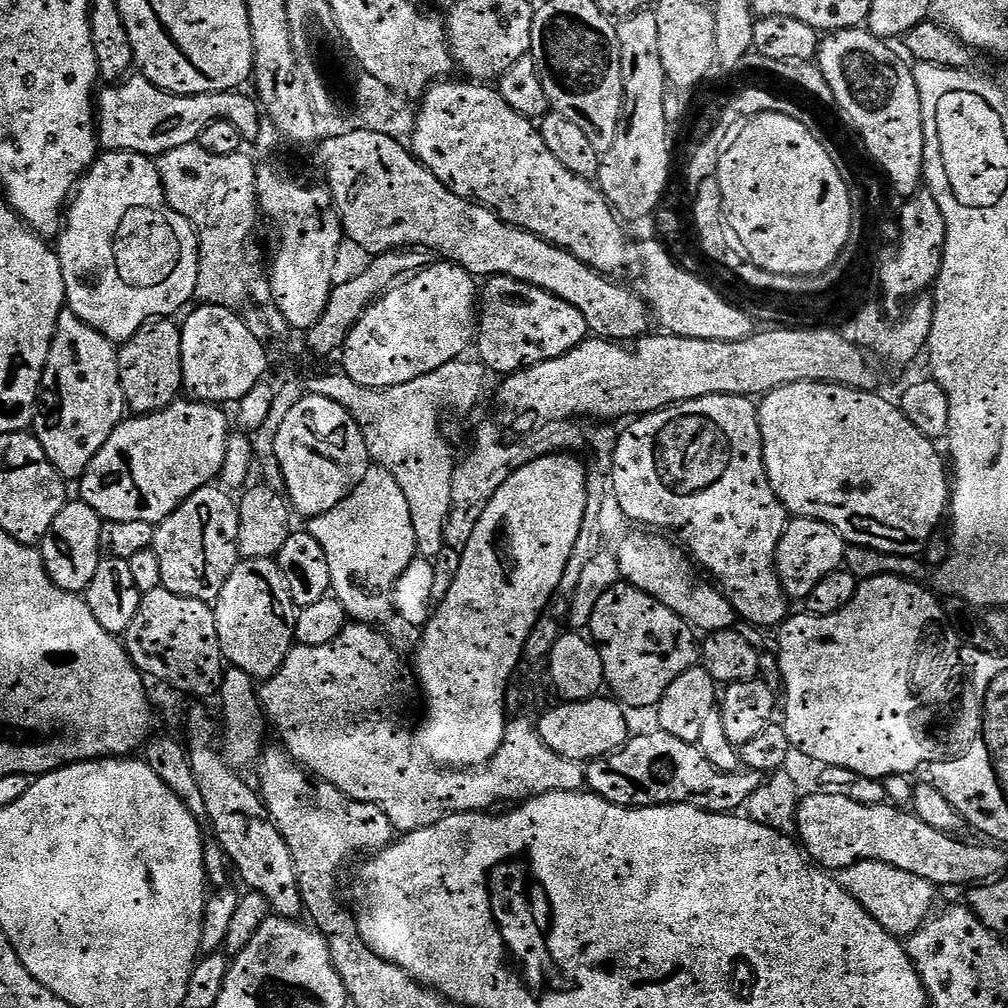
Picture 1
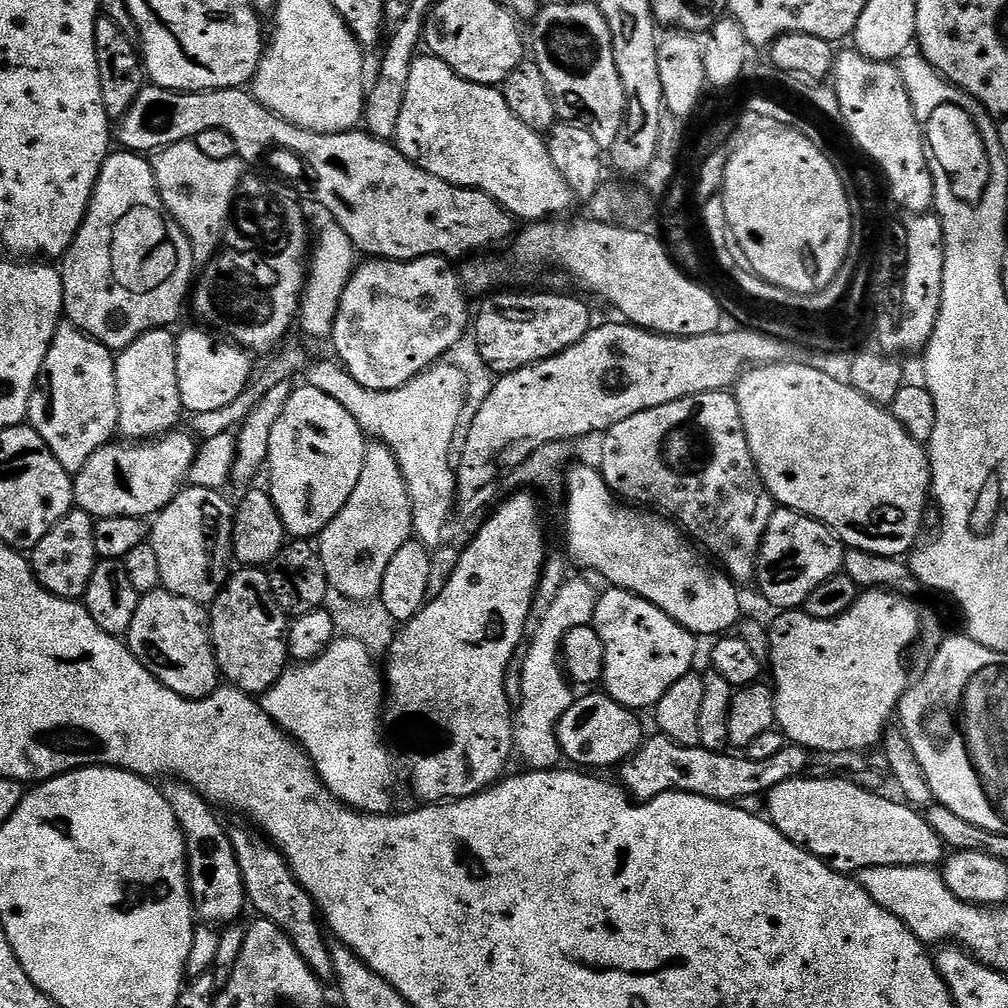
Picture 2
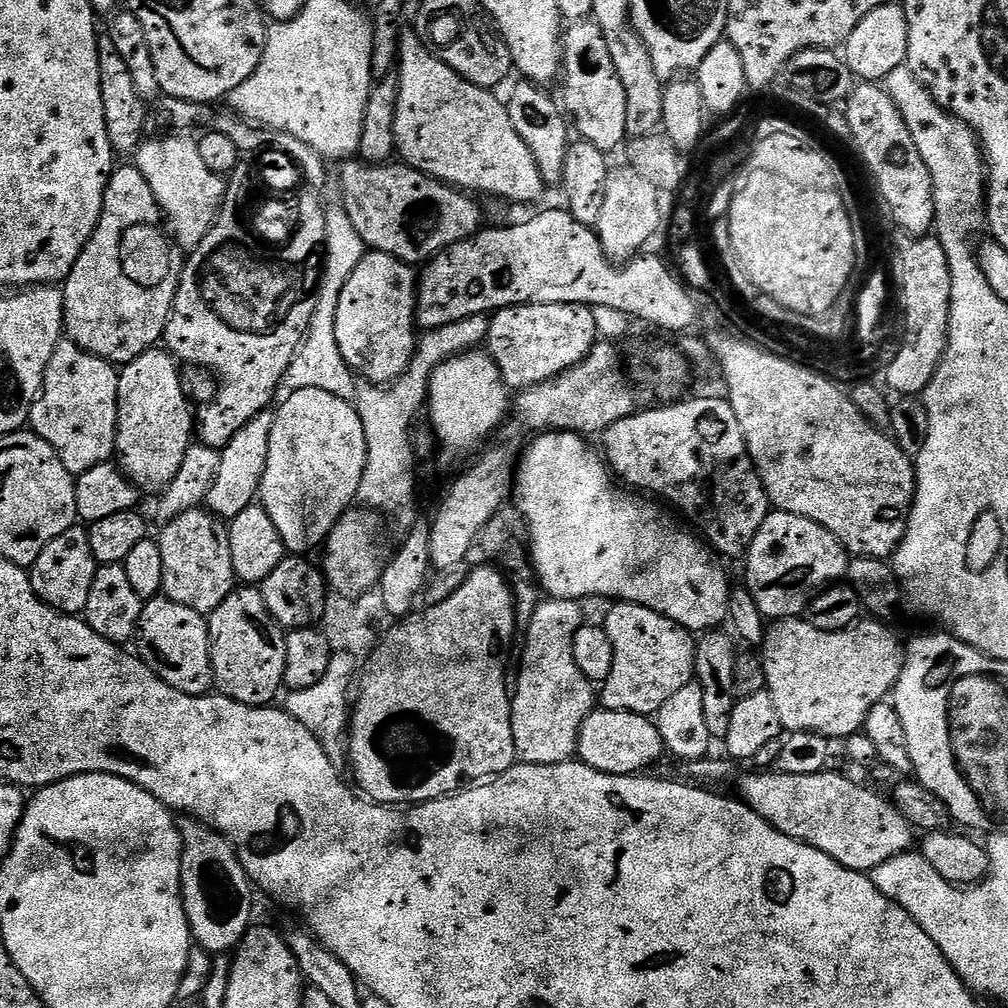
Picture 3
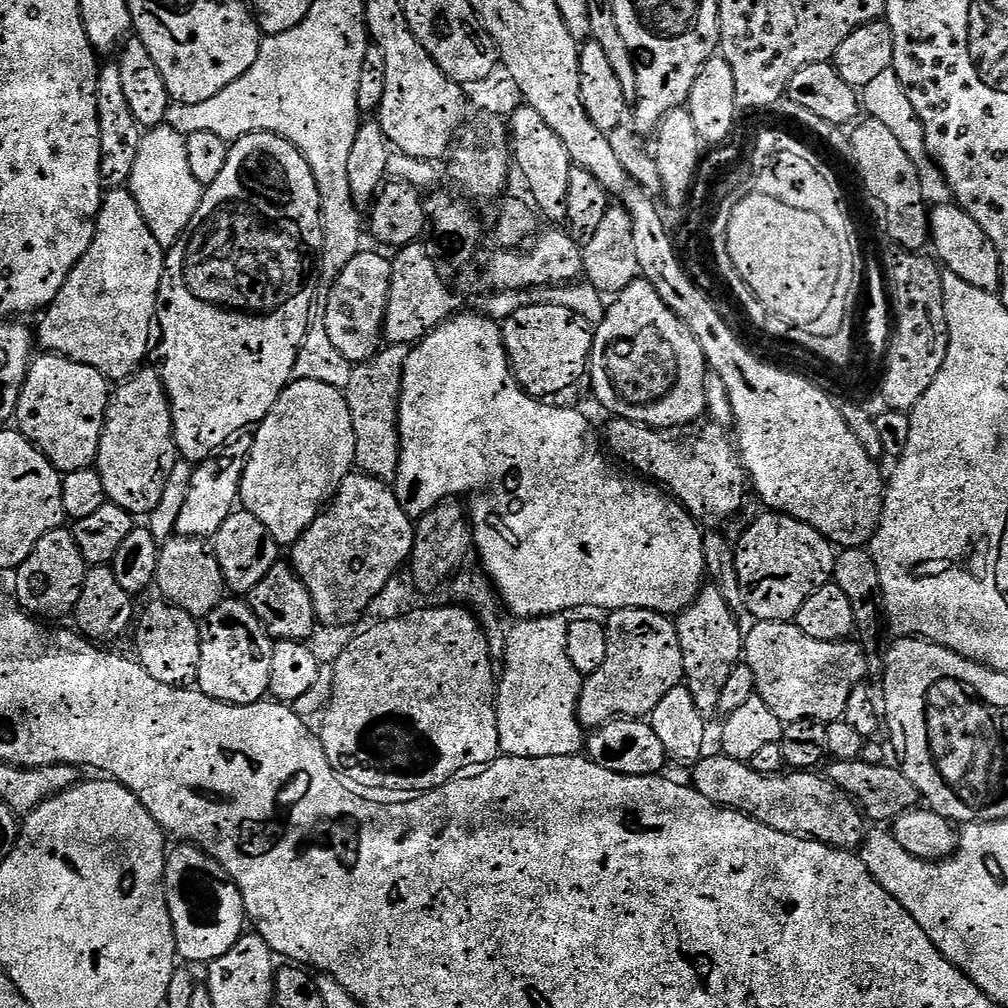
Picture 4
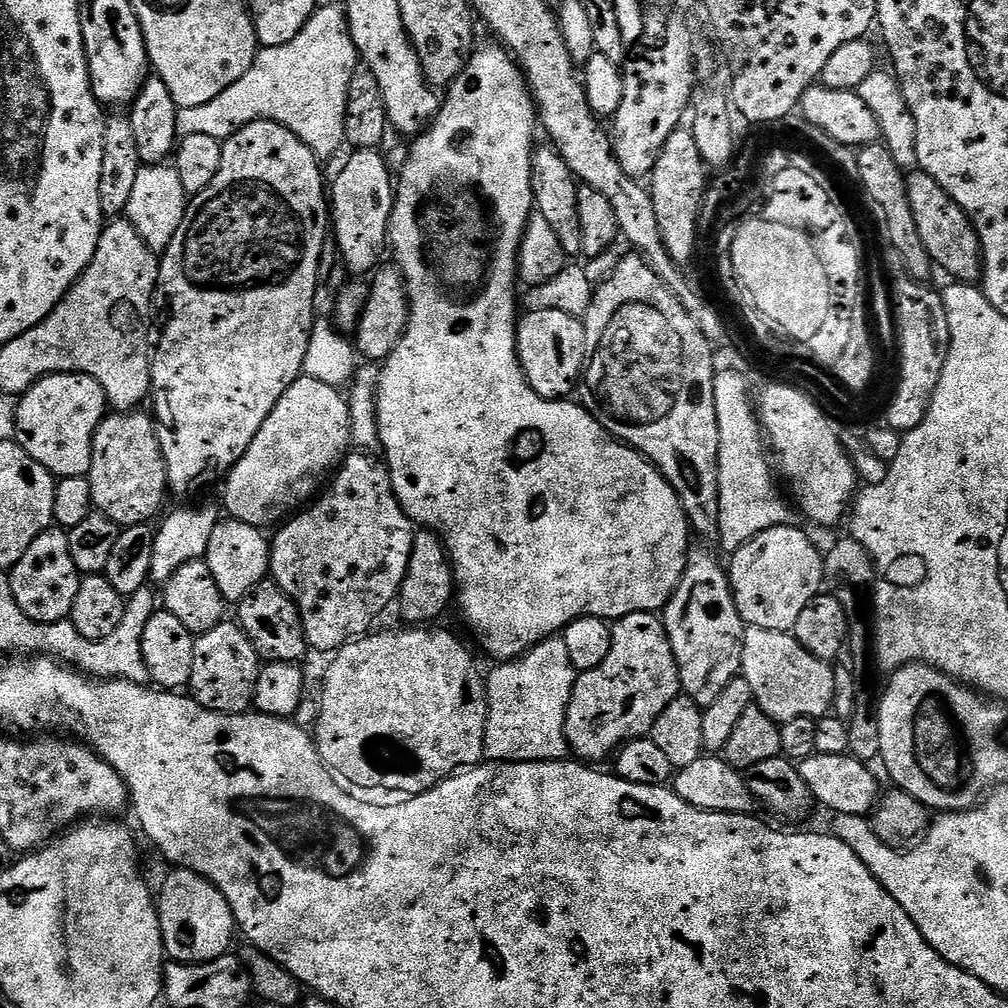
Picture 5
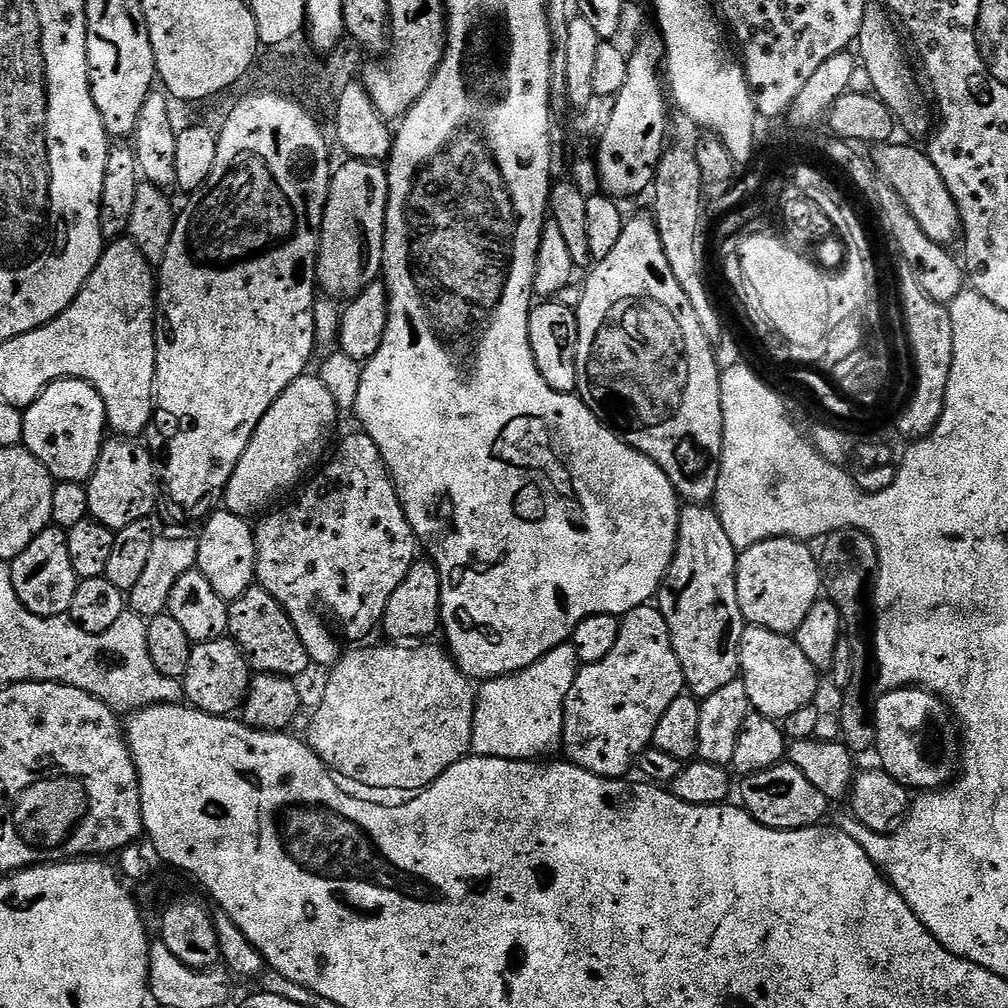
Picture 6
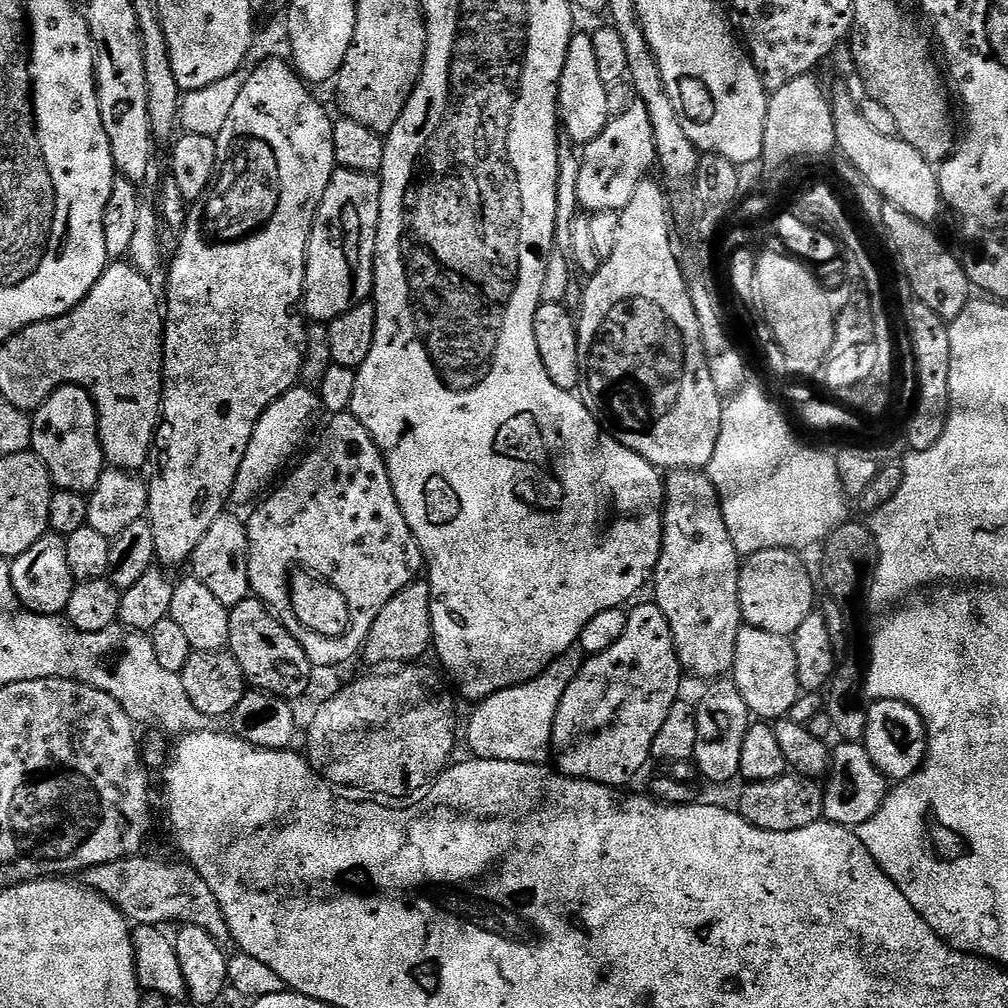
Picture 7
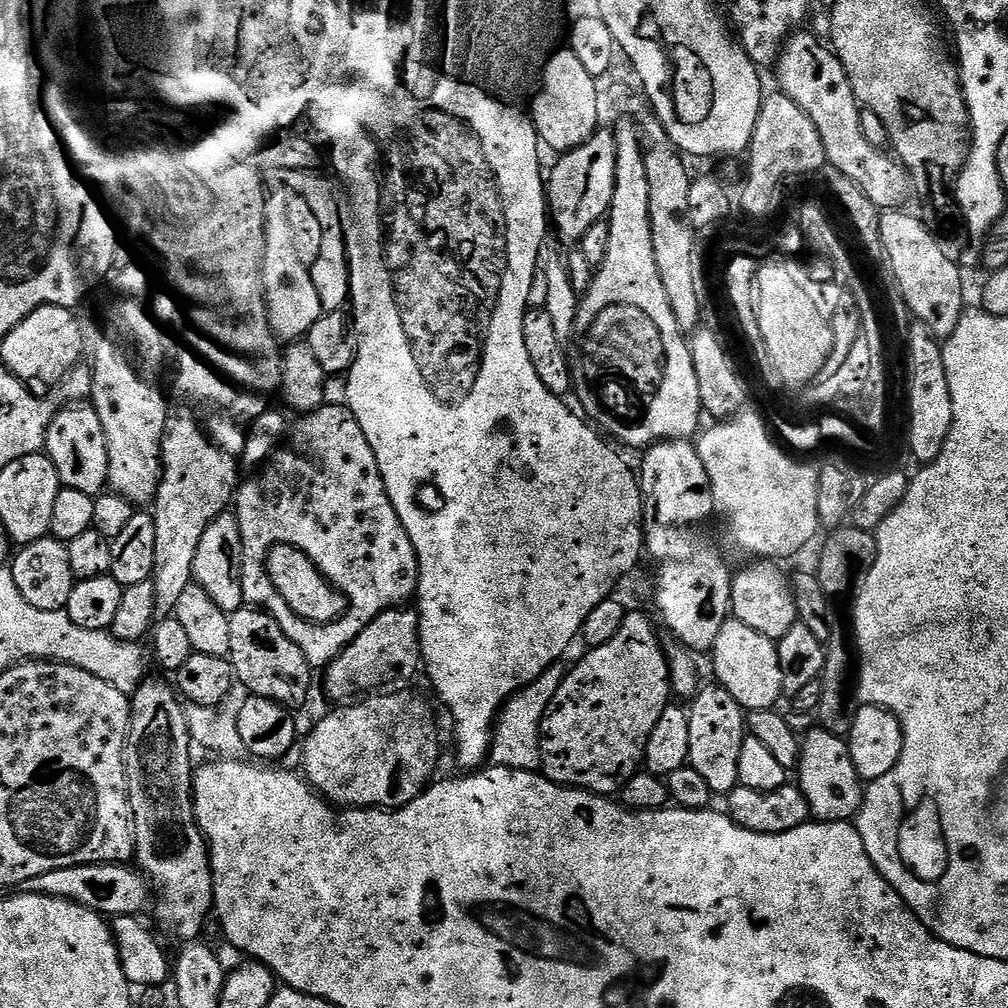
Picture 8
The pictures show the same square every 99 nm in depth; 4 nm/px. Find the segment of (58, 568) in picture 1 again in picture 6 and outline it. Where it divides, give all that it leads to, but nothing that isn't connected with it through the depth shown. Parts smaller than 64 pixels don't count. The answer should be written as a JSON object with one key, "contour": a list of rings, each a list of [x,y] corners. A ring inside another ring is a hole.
{"contour":[[[50,526],[18,558],[10,562],[12,569],[12,581],[14,582],[14,594],[30,610],[39,616],[68,616],[72,611],[74,602],[74,590],[78,583],[78,577],[74,570],[74,562],[70,562],[70,550],[68,549],[68,534],[65,529]]]}

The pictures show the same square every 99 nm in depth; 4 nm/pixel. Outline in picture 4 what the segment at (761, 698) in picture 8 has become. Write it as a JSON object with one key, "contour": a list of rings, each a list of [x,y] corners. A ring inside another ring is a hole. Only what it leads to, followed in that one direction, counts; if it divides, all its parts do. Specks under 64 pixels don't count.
{"contour":[[[761,620],[753,623],[753,628],[747,629],[744,636],[743,659],[754,670],[756,679],[756,695],[760,696],[778,714],[784,725],[798,722],[802,719],[814,719],[823,722],[837,721],[847,710],[850,694],[857,685],[863,685],[868,672],[868,656],[848,640],[834,642],[818,642],[818,638],[810,638],[810,634],[802,634],[795,622],[783,620]]]}

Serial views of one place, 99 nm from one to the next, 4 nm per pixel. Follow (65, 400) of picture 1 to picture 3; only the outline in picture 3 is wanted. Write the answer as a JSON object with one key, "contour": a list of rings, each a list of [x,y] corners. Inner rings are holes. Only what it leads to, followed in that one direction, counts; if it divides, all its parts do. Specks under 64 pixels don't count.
{"contour":[[[64,338],[56,345],[44,371],[44,386],[32,401],[30,428],[58,454],[73,474],[113,459],[116,451],[116,395],[118,372],[108,361]]]}

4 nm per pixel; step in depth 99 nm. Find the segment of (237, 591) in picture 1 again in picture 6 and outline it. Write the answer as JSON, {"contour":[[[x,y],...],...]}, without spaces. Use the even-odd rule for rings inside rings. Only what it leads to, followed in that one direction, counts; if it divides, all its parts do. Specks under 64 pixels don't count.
{"contour":[[[225,638],[202,642],[193,647],[190,666],[186,666],[186,674],[182,677],[183,699],[199,712],[231,717],[243,709],[253,675],[244,651],[236,645],[235,640]]]}

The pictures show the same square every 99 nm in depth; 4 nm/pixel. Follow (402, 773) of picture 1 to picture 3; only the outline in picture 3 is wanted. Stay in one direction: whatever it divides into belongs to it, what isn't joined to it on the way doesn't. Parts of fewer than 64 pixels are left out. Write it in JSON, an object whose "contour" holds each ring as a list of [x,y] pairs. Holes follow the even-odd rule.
{"contour":[[[333,651],[326,670],[313,684],[305,684],[302,688],[291,689],[283,697],[283,711],[291,714],[324,748],[324,753],[332,760],[333,764],[340,766],[346,760],[346,733],[350,719],[350,692],[348,687],[353,687],[354,677],[358,672],[357,657],[348,652]]]}

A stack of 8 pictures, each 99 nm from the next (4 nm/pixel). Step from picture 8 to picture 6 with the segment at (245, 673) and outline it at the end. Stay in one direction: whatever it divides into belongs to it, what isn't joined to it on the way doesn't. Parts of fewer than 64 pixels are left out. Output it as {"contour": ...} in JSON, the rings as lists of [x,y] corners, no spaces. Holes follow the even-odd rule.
{"contour":[[[253,586],[228,606],[228,636],[244,651],[248,666],[253,673],[274,674],[294,678],[306,670],[310,662],[298,630],[284,607],[265,588]]]}

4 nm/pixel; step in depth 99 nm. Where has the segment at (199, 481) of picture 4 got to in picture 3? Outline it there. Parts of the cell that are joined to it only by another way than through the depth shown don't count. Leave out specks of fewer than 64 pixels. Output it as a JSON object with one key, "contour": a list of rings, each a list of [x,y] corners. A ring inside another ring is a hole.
{"contour":[[[268,410],[257,415],[235,432],[234,438],[221,449],[217,472],[205,499],[209,511],[224,520],[231,520],[251,505],[259,495],[261,476],[269,454],[269,434],[275,415]]]}

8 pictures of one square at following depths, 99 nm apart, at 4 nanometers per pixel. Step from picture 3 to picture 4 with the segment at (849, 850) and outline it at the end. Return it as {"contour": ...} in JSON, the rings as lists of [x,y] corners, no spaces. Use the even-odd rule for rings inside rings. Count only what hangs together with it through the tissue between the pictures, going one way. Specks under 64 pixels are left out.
{"contour":[[[705,755],[691,769],[691,787],[702,794],[702,798],[710,798],[710,802],[718,806],[753,816],[782,834],[817,840],[832,848],[856,850],[865,843],[866,817],[860,805],[827,775],[815,776],[817,773],[812,770],[792,770],[787,773],[789,776],[768,775],[754,770],[748,762],[715,755]]]}

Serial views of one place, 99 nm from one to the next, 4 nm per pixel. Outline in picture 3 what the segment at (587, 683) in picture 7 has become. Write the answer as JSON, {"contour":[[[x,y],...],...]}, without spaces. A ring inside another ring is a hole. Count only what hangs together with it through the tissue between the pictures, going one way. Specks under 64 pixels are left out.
{"contour":[[[616,602],[611,607],[602,626],[614,646],[614,666],[603,681],[604,693],[599,693],[599,703],[610,710],[651,717],[670,694],[693,683],[697,641],[681,624],[641,604]]]}

